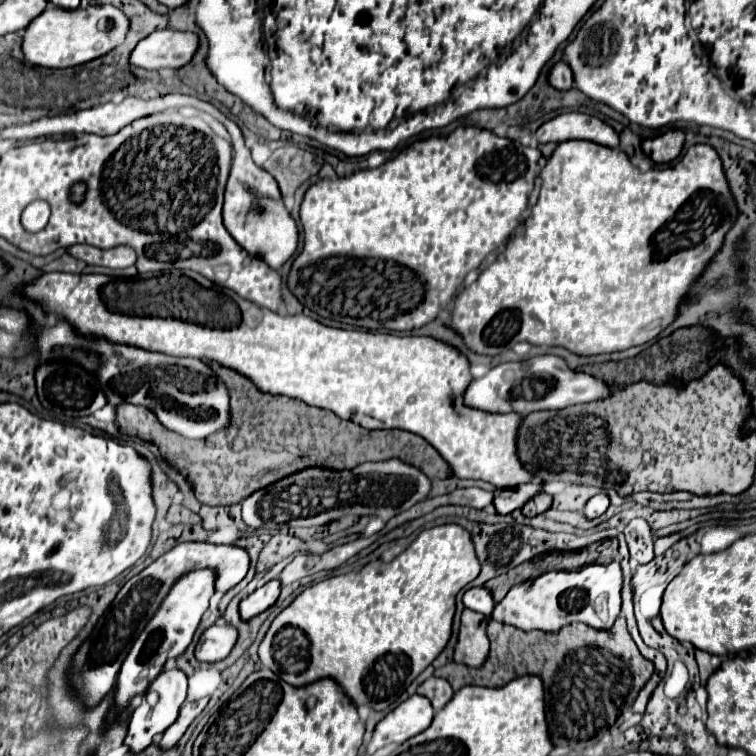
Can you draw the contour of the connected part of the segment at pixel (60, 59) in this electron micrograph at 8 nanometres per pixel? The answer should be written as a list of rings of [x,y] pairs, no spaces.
[[[112,4],[90,6],[86,10],[84,8],[66,10],[58,6],[48,6],[46,12],[34,18],[32,24],[24,30],[22,50],[24,56],[36,66],[70,68],[112,52],[116,46],[122,44],[128,30],[130,30],[128,16]]]

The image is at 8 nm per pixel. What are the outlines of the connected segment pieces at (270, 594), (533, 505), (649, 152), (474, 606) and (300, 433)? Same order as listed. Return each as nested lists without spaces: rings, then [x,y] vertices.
[[[270,580],[258,590],[254,590],[248,598],[240,602],[240,616],[242,620],[250,620],[260,612],[268,610],[280,596],[280,580]]]
[[[540,492],[540,494],[536,494],[534,498],[530,498],[526,502],[526,506],[522,508],[522,514],[526,514],[526,516],[538,516],[538,514],[546,512],[550,506],[552,506],[552,496],[548,496],[546,492]]]
[[[668,130],[660,136],[654,138],[646,138],[642,142],[642,150],[648,158],[652,158],[654,162],[672,162],[684,146],[684,132],[682,130]]]
[[[470,588],[464,592],[462,596],[462,604],[474,612],[480,612],[480,614],[486,614],[490,616],[492,614],[492,608],[494,608],[494,600],[492,596],[486,592],[486,588]]]
[[[214,364],[214,374],[224,382],[224,386],[230,392],[230,426],[222,432],[216,432],[208,436],[206,440],[188,440],[176,432],[166,430],[162,424],[158,424],[158,418],[154,412],[150,412],[144,406],[134,406],[128,402],[122,402],[116,406],[116,424],[122,434],[138,436],[146,442],[152,442],[158,446],[162,458],[172,464],[182,476],[188,478],[194,496],[208,506],[230,506],[238,504],[256,490],[266,488],[268,484],[274,484],[282,480],[282,476],[292,476],[300,470],[306,468],[328,468],[328,470],[352,470],[354,466],[362,462],[380,462],[380,460],[390,460],[390,458],[400,458],[402,462],[416,466],[422,470],[430,480],[434,478],[450,478],[452,470],[446,464],[446,460],[438,454],[436,448],[432,448],[424,438],[404,432],[404,430],[364,430],[362,426],[340,420],[328,410],[320,410],[314,406],[308,406],[302,400],[286,398],[286,396],[270,396],[254,390],[250,380],[244,376],[238,376],[238,372],[216,366]]]

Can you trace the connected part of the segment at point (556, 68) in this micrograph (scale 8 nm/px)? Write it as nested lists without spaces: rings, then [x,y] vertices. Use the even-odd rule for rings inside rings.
[[[556,62],[552,68],[550,68],[550,72],[548,72],[548,82],[550,82],[550,86],[554,86],[554,88],[558,88],[558,90],[568,90],[568,88],[572,88],[572,72],[570,72],[570,66],[566,64],[566,62]]]

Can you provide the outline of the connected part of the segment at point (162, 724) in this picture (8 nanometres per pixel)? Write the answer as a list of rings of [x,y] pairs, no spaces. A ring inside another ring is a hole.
[[[166,668],[164,672],[160,672],[156,676],[156,680],[150,682],[146,692],[142,694],[142,702],[134,708],[132,718],[130,718],[130,726],[128,726],[128,736],[126,736],[124,744],[132,752],[140,752],[142,748],[150,746],[154,736],[164,732],[176,720],[182,702],[186,700],[186,690],[188,690],[188,680],[186,680],[186,674],[182,670]]]

